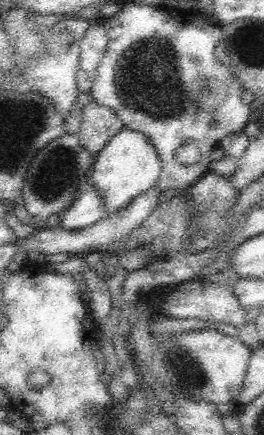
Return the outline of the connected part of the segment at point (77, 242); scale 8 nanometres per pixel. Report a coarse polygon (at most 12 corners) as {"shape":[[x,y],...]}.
{"shape":[[153,186],[83,230],[37,228],[23,250],[73,256],[118,249],[153,212]]}

